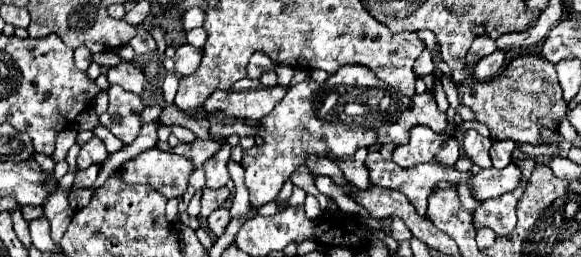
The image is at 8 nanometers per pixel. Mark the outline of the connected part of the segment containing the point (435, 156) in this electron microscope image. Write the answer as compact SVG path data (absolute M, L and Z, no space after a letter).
M417 125L411 129L411 139L407 145L399 145L393 153L393 161L403 169L415 167L419 163L439 163L455 165L459 159L459 141L455 137L443 137L429 127Z

